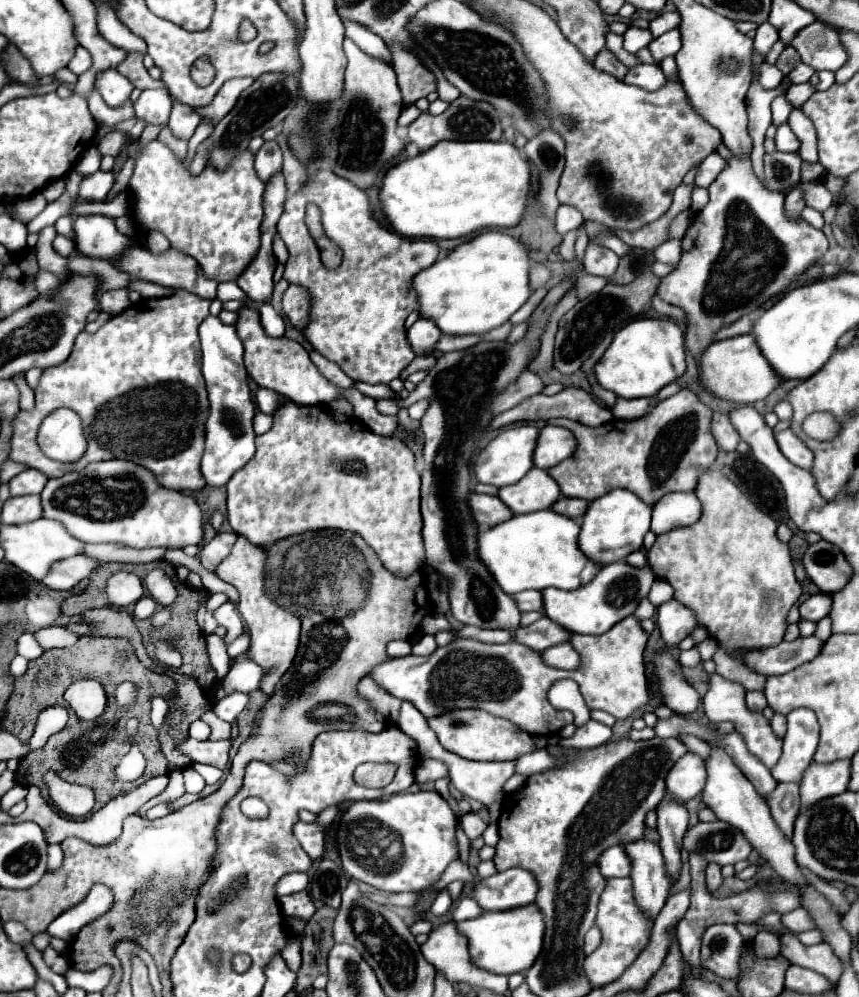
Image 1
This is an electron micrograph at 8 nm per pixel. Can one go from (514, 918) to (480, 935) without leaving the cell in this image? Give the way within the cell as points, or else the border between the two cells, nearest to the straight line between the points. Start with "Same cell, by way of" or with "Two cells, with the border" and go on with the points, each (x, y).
Same cell, by way of (485, 932)

